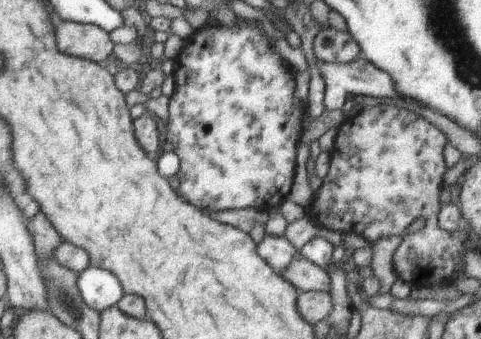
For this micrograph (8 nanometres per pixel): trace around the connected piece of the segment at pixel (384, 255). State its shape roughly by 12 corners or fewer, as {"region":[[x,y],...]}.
{"region":[[384,236],[372,248],[370,264],[380,282],[376,295],[389,293],[398,278],[392,256],[400,237]]}

